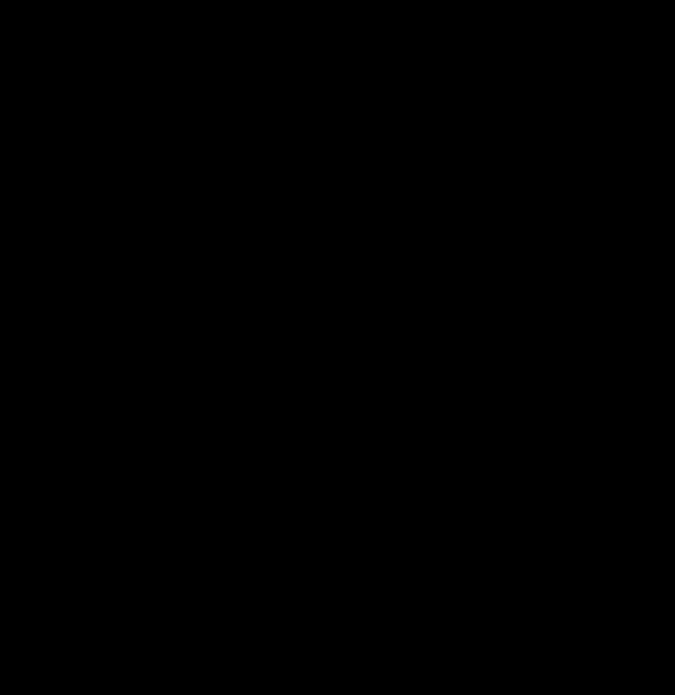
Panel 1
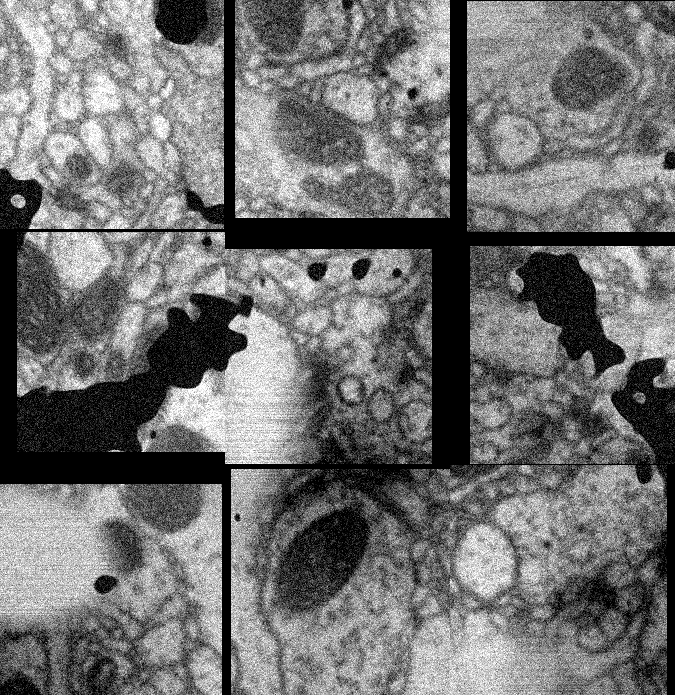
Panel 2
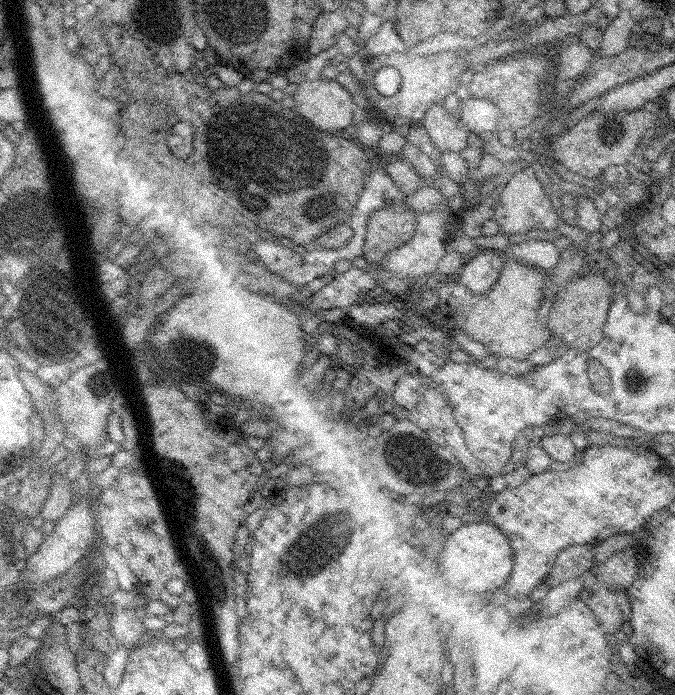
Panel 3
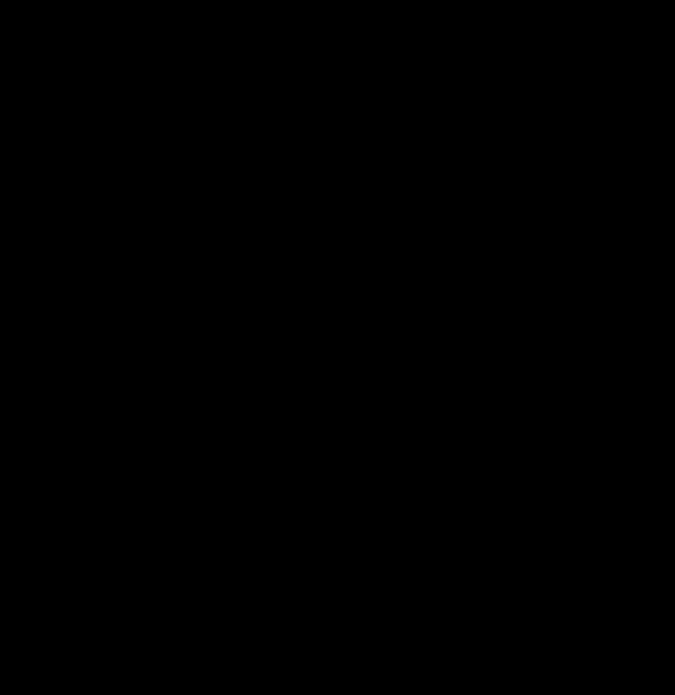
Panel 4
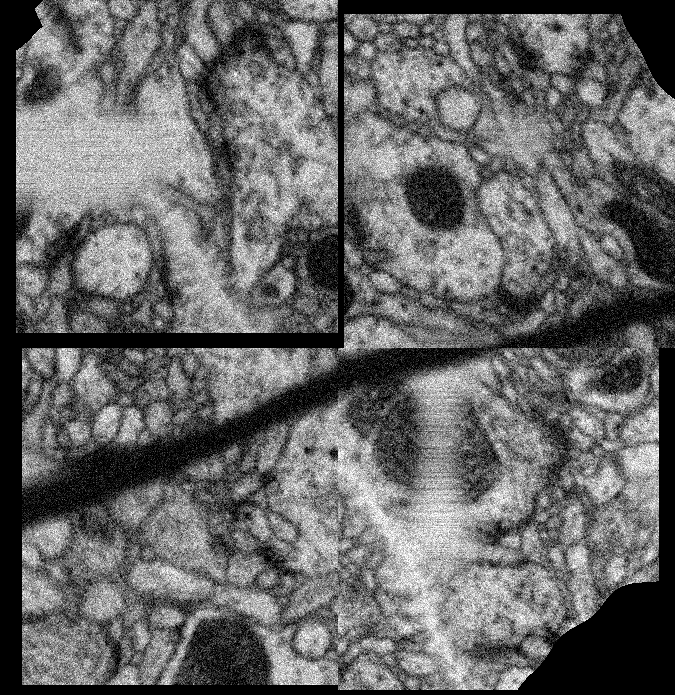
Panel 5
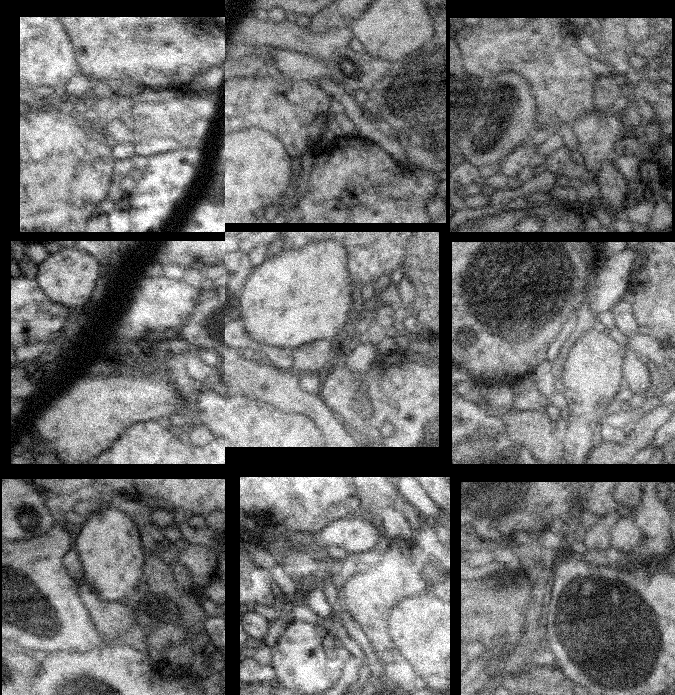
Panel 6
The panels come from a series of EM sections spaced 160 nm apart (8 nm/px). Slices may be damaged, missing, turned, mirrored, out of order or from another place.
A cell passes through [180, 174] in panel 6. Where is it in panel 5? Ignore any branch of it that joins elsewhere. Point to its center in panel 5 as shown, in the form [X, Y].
[405, 82]

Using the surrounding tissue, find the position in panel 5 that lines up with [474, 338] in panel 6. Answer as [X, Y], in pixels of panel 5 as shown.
[372, 424]

